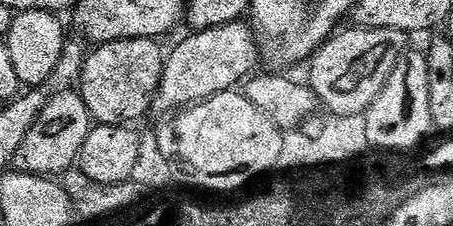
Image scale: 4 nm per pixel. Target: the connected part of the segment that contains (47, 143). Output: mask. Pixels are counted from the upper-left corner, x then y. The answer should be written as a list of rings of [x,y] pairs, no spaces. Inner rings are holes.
[[[65,90],[65,100],[57,100],[57,104],[46,103],[45,111],[34,122],[33,129],[16,154],[16,167],[36,176],[56,177],[56,172],[65,172],[72,164],[74,167],[78,163],[90,127],[91,117],[80,91]]]

